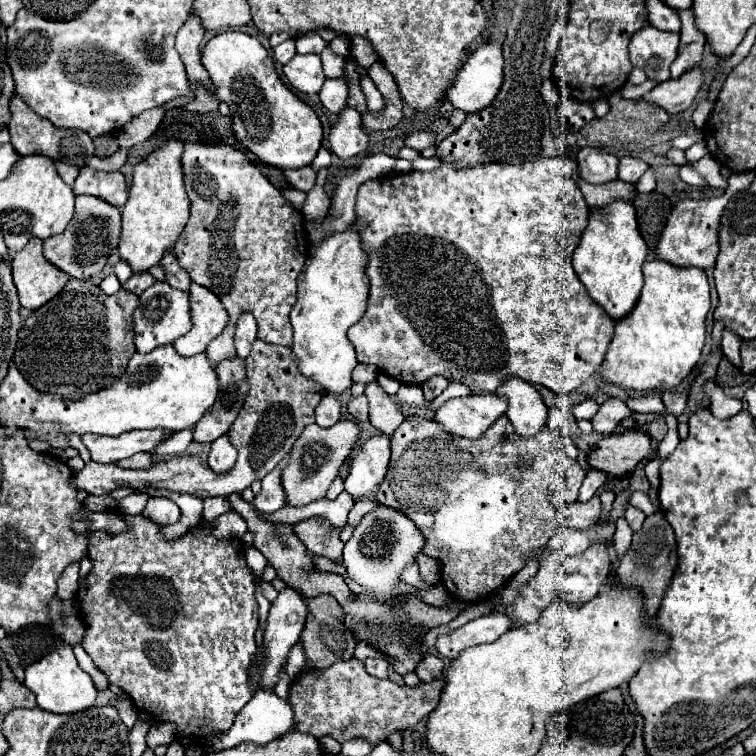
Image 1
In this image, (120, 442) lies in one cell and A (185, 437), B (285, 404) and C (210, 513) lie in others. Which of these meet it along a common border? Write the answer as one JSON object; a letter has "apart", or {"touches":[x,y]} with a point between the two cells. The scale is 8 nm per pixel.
{"A":{"touches":[162,441]},"B":{"touches":[103,463]},"C":"apart"}

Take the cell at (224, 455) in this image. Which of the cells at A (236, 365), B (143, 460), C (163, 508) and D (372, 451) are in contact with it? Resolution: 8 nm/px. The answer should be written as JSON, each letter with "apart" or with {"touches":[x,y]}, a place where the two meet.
{"A":{"touches":[218,437]},"B":"apart","C":"apart","D":"apart"}

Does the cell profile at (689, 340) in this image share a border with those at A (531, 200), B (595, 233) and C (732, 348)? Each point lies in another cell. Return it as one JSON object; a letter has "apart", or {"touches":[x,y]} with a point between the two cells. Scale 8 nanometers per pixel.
{"A":{"touches":[606,347]},"B":{"touches":[640,291]},"C":"apart"}

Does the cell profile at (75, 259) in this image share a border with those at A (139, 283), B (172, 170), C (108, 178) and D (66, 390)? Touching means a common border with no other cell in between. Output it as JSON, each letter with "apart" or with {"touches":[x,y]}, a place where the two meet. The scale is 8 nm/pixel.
{"A":"apart","B":{"touches":[121,227]},"C":{"touches":[100,198]},"D":{"touches":[79,278]}}

